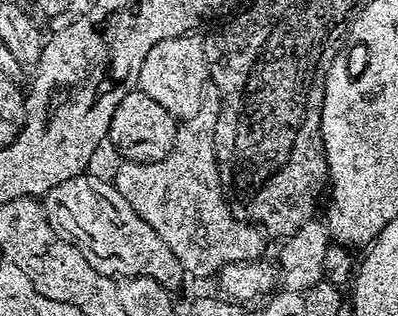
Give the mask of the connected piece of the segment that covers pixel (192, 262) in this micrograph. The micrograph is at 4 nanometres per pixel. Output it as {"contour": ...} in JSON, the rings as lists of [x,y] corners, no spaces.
{"contour":[[[208,83],[202,92],[200,111],[179,124],[176,143],[172,143],[172,151],[168,151],[164,159],[147,165],[126,161],[115,171],[114,177],[112,176],[112,184],[118,188],[120,195],[124,195],[132,211],[136,211],[136,215],[140,215],[140,219],[144,219],[144,223],[148,223],[148,227],[152,227],[152,231],[156,231],[156,235],[160,235],[160,239],[168,243],[172,255],[176,255],[183,270],[194,277],[206,277],[209,273],[210,276],[216,275],[225,265],[257,261],[266,249],[267,238],[262,230],[238,220],[230,210],[226,194],[222,191],[214,150],[216,119],[220,115],[221,106],[222,100],[217,87]]]}

